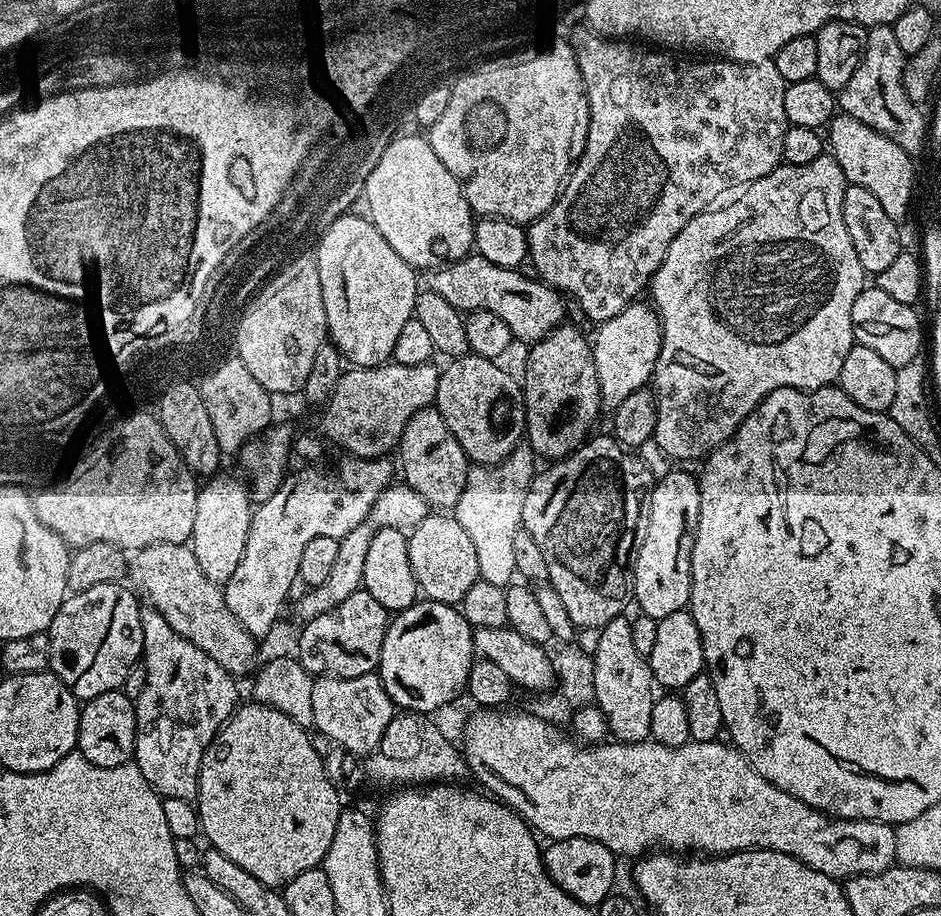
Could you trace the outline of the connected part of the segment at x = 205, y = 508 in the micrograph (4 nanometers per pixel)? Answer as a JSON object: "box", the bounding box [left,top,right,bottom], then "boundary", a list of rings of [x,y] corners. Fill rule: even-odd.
{"box":[190,476,254,586],"boundary":[[[216,476],[205,484],[203,481],[196,494],[190,547],[194,558],[198,558],[202,574],[206,574],[210,582],[221,586],[228,581],[230,574],[234,574],[239,560],[242,559],[242,550],[246,550],[246,538],[250,534],[254,511],[254,500],[250,495],[249,485],[237,476]]]}

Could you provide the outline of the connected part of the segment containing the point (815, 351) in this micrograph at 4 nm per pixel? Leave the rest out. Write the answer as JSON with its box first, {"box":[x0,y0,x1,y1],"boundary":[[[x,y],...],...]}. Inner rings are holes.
{"box":[650,154,866,461],"boundary":[[[831,154],[814,158],[814,162],[806,162],[806,166],[781,163],[780,167],[775,168],[770,174],[747,185],[737,195],[741,196],[737,200],[730,201],[725,208],[716,206],[709,211],[698,213],[677,234],[674,242],[670,242],[670,250],[666,250],[666,258],[662,258],[662,266],[658,266],[650,281],[650,293],[652,292],[650,300],[661,324],[661,352],[658,354],[654,375],[656,393],[654,439],[673,461],[696,459],[699,461],[707,457],[712,449],[725,444],[739,430],[740,423],[774,390],[827,388],[839,381],[842,362],[846,362],[846,354],[854,343],[852,339],[854,298],[858,298],[858,294],[866,286],[864,267],[862,262],[858,262],[858,250],[854,250],[854,242],[850,242],[850,234],[842,218],[845,187],[842,166],[838,166],[838,162]]]}

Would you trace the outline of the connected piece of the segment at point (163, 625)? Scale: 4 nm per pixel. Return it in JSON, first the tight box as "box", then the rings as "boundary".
{"box":[134,607,241,801],"boundary":[[[145,607],[140,613],[142,618],[142,642],[144,655],[142,663],[146,670],[146,686],[142,686],[142,694],[136,701],[136,755],[134,762],[138,770],[142,770],[142,778],[163,799],[180,798],[195,801],[200,785],[200,767],[204,751],[210,746],[213,738],[220,733],[221,726],[226,723],[238,707],[241,699],[236,689],[237,681],[231,672],[226,671],[210,654],[198,650],[194,642],[182,638],[178,630],[170,627],[170,622],[162,618],[162,614],[153,608]]]}

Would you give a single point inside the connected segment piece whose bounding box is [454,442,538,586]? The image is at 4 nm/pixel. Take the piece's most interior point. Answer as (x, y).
(489, 510)

